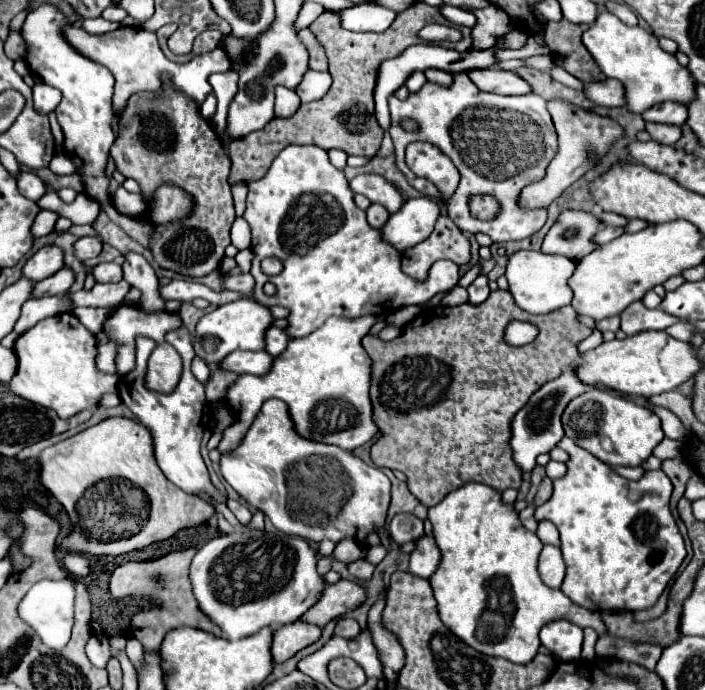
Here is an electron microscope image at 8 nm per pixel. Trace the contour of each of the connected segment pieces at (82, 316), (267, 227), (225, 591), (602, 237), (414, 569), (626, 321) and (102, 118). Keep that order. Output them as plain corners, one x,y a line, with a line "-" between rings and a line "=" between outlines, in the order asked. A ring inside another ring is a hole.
114,306
114,308
76,308
74,310
74,314
78,316
78,320
86,326
86,328
90,328
90,332
102,332
102,326
104,326
104,322
112,316
112,312
116,310
118,306
=
288,146
284,148
266,178
248,184
248,202
244,212
246,222
252,230
252,252
256,254
252,260
252,276
254,276
254,296
252,300
260,304
276,304
290,310
288,322
292,338
308,336
328,316
364,316
378,314
388,316
402,306
424,306
436,294
448,292
460,280
458,266
450,260
438,260
426,280
416,280
400,270
400,254
398,250
382,240
382,232
374,230
366,224
366,214
354,204
354,192
344,178
344,172
332,166
328,152
318,146
-
262,258
278,258
282,262
282,272
278,276
266,276
260,268
-
266,280
272,280
278,288
276,296
266,296
262,286
=
254,510
248,528
251,530
208,540
190,564
190,582
202,612
206,612
230,640
256,634
264,626
274,628
300,620
300,616
322,598
326,586
324,578
316,572
316,552
304,538
264,532
264,514
260,510
-
254,578
264,582
252,586
250,580
=
606,226
602,228
602,232
598,232
598,244
606,244
606,242
612,242
614,238
622,236
626,230
624,228
616,228
616,226
=
422,536
416,544
416,550
410,554
410,566
408,572
428,580
440,564
440,548
430,536
=
642,300
632,302
628,308
620,312
620,330
624,330
628,336
634,336
638,332
648,330
666,330
678,322
678,318
660,310
660,308
646,308
=
42,4
36,10
30,10
20,30
26,44
24,60
28,62
32,74
40,76
42,82
62,92
62,102
56,108
56,116
64,130
64,152
78,166
78,172
82,174
82,182
86,186
86,194
104,204
108,200
108,178
104,168
108,162
108,150
116,140
116,116
112,110
114,78
106,66
92,62
70,46
64,36
66,26
66,16
54,4

